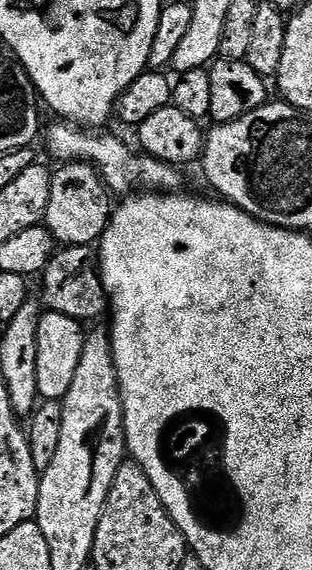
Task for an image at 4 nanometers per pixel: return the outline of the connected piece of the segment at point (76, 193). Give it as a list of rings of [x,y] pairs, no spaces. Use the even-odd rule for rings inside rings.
[[[67,162],[50,175],[52,192],[44,225],[52,232],[55,243],[67,246],[94,246],[110,223],[112,195],[95,166],[88,162]]]

